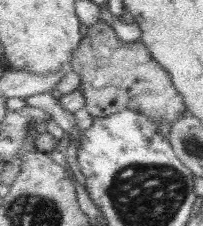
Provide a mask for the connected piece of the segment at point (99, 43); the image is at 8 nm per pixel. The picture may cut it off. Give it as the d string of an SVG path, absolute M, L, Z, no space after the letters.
M104 20L88 28L78 47L72 51L71 67L80 76L78 90L84 93L84 106L93 117L108 116L122 109L136 109L158 124L161 120L172 124L187 112L171 76L147 52L146 45L140 40L123 41Z

